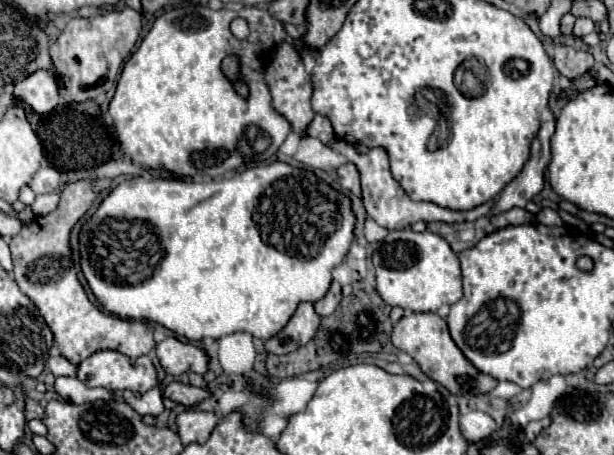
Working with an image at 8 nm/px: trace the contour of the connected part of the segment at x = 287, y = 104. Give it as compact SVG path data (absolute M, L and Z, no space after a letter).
M287 38L273 52L273 56L271 56L271 60L267 62L267 68L265 68L265 82L267 82L267 86L271 90L271 96L273 96L273 108L289 120L293 132L297 132L299 136L305 136L305 130L315 116L313 110L311 110L311 102L309 102L313 86L311 86L309 74L305 72L301 54L293 46L293 38Z

